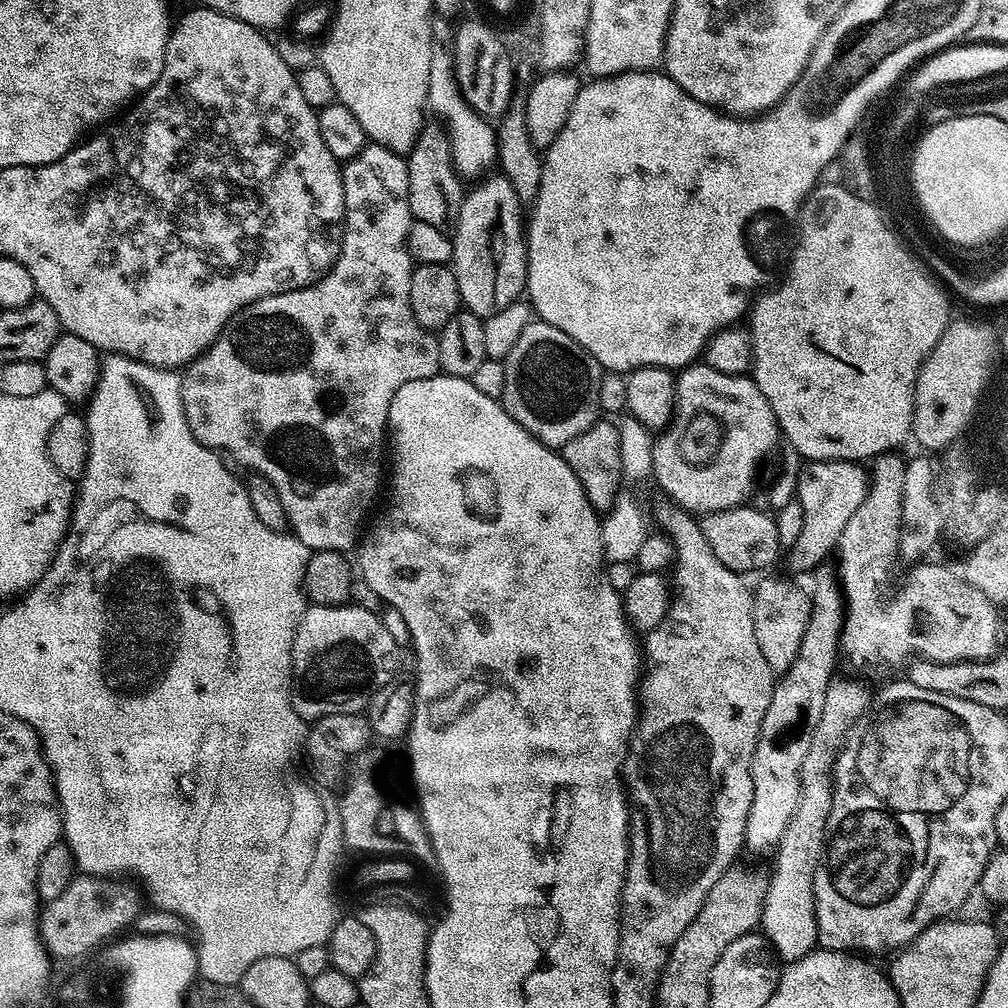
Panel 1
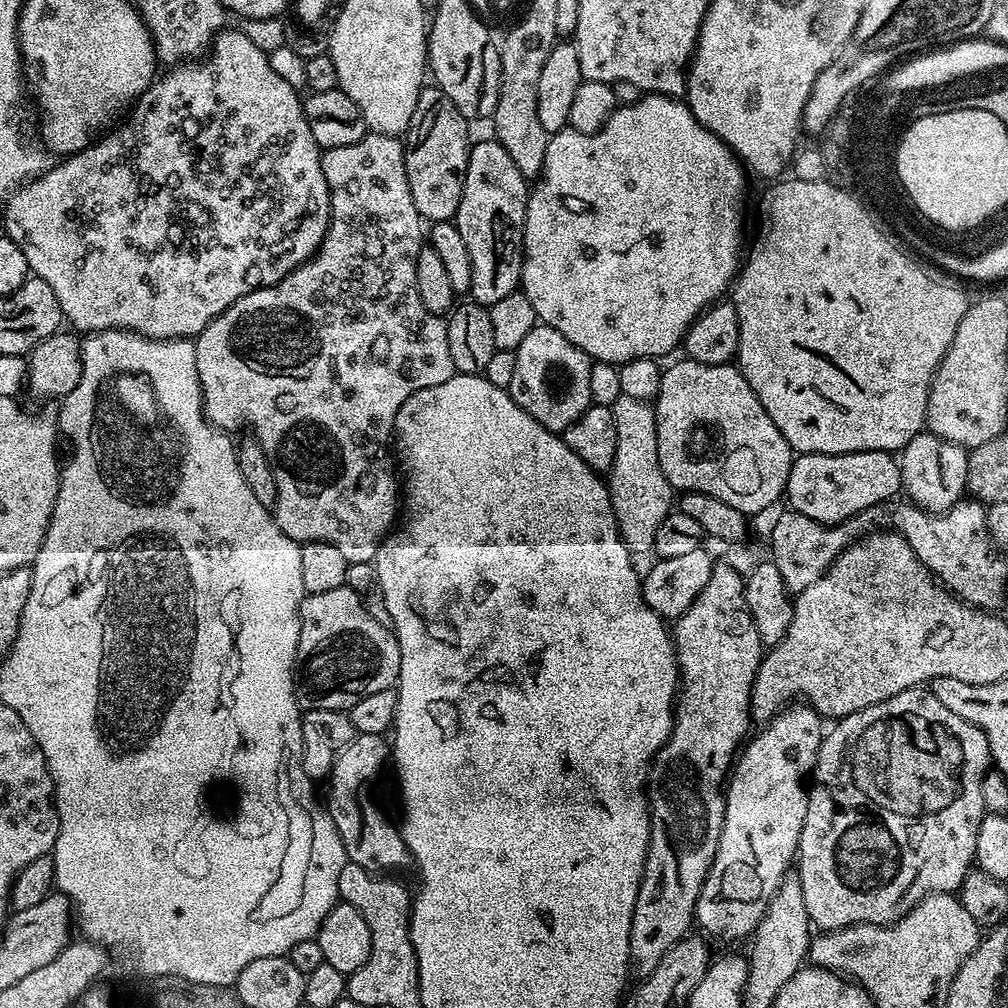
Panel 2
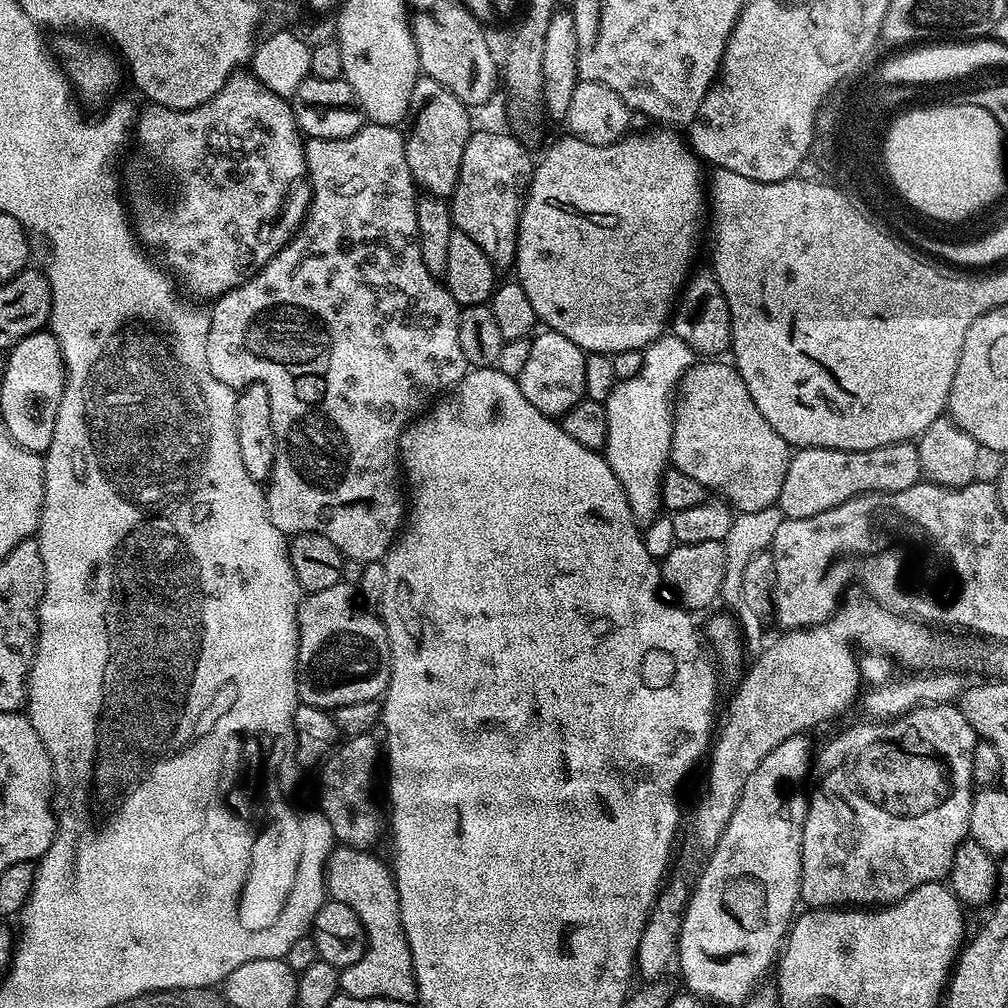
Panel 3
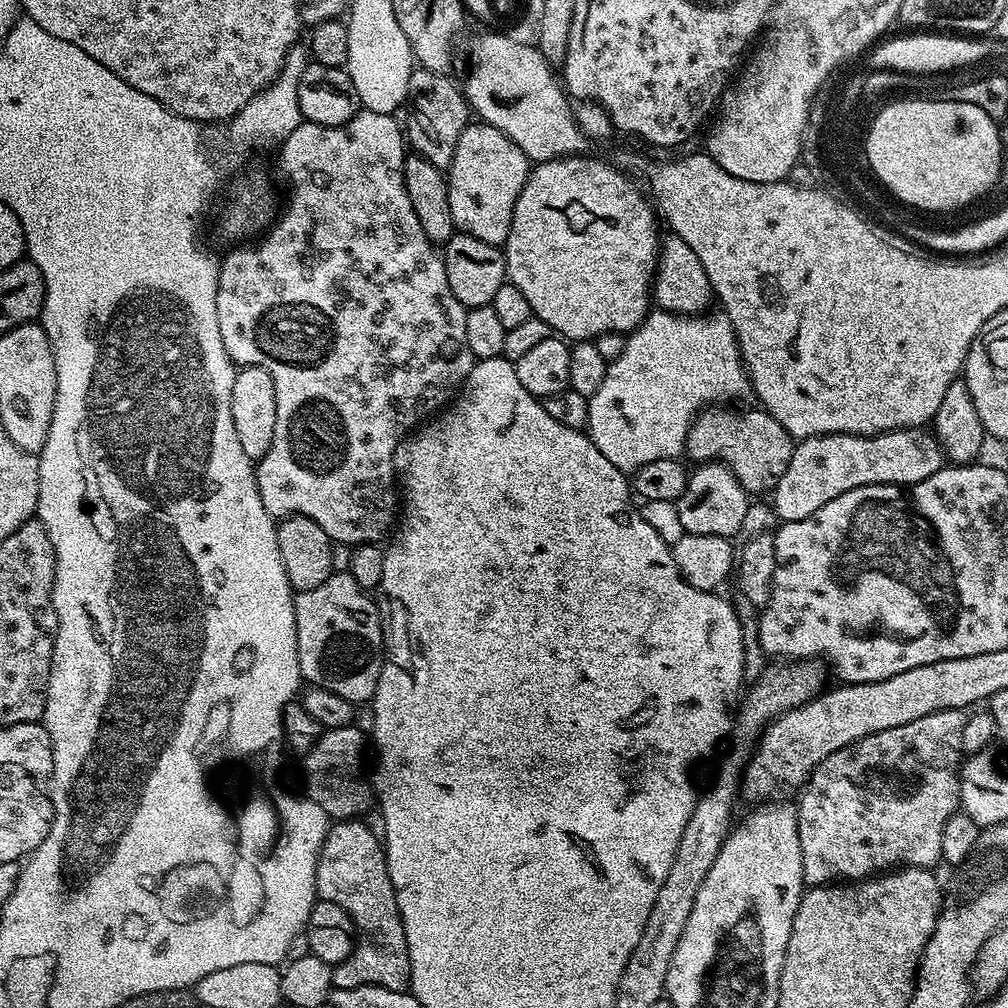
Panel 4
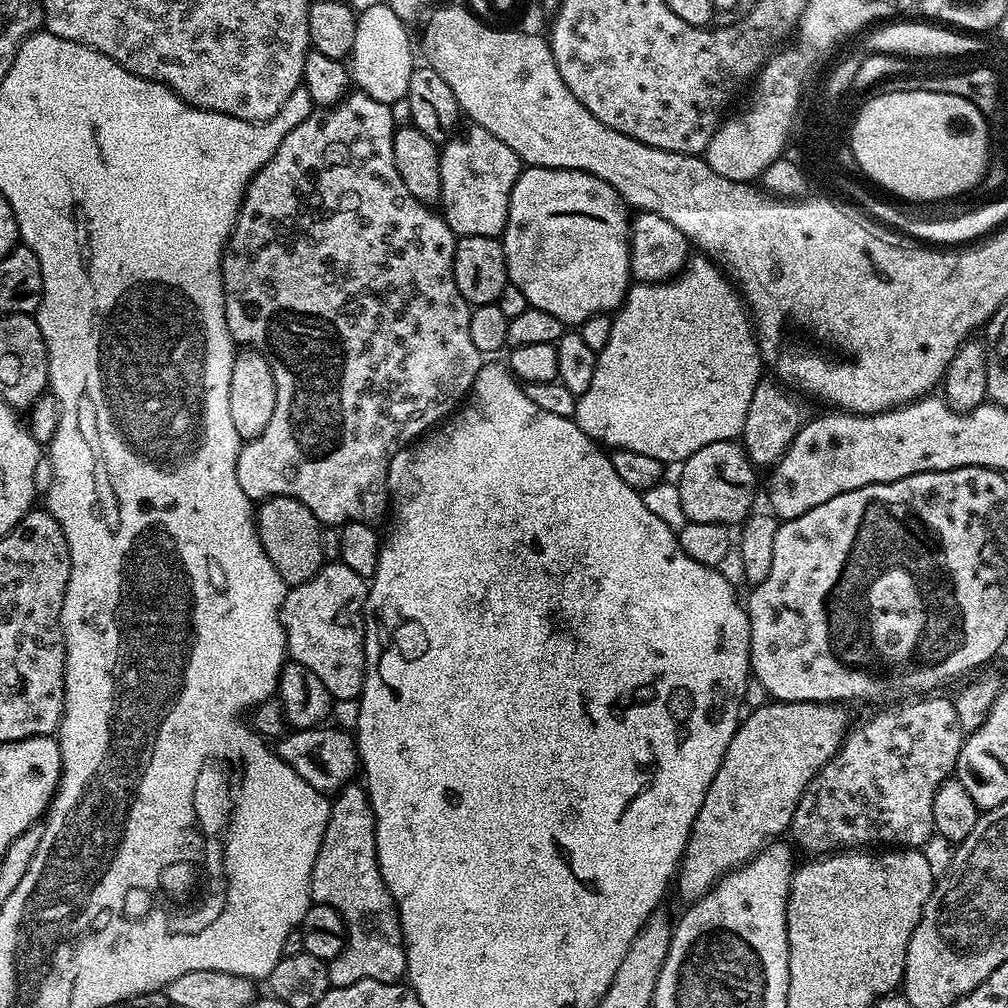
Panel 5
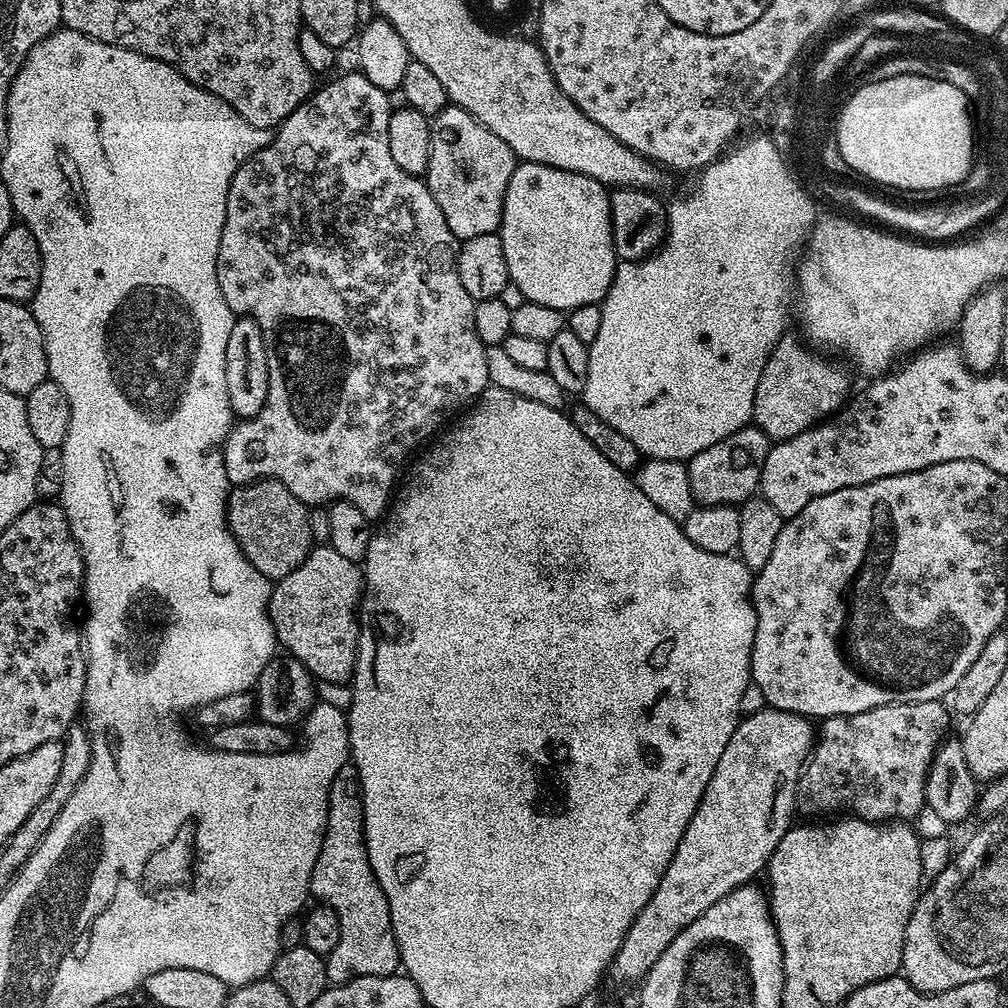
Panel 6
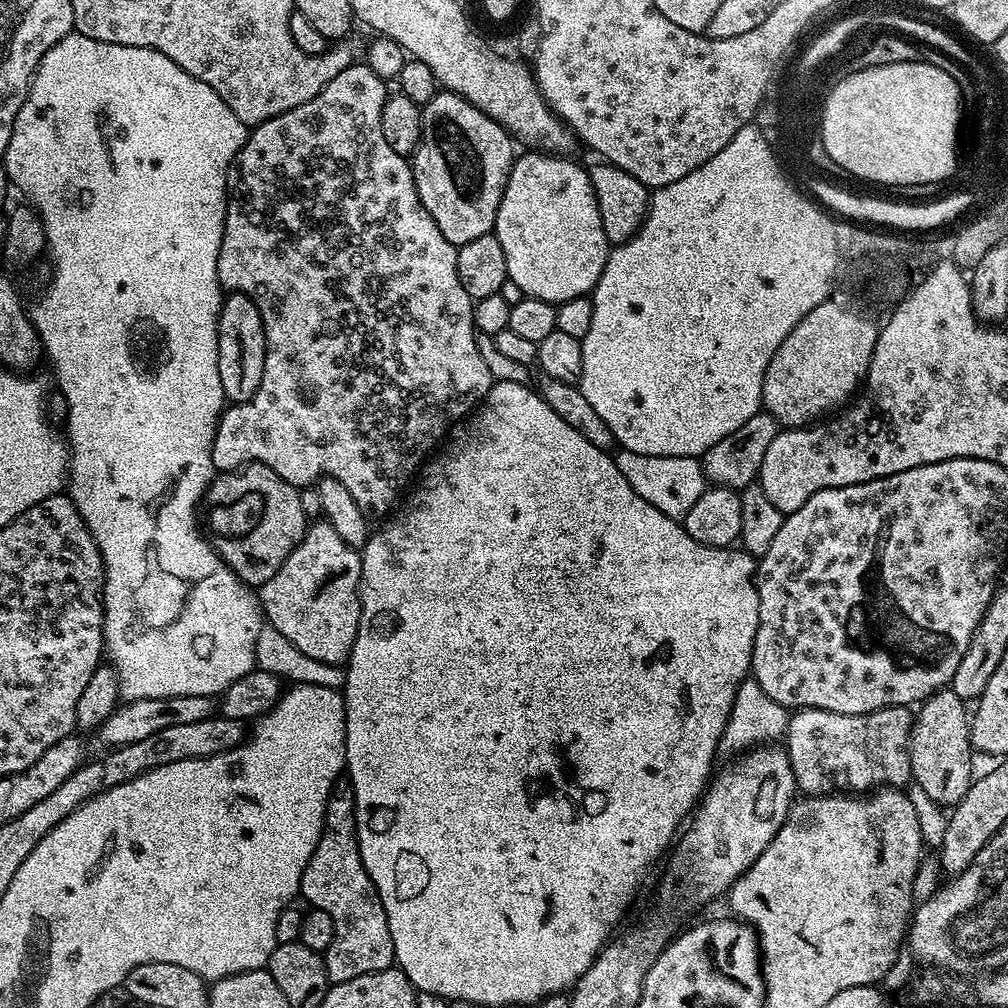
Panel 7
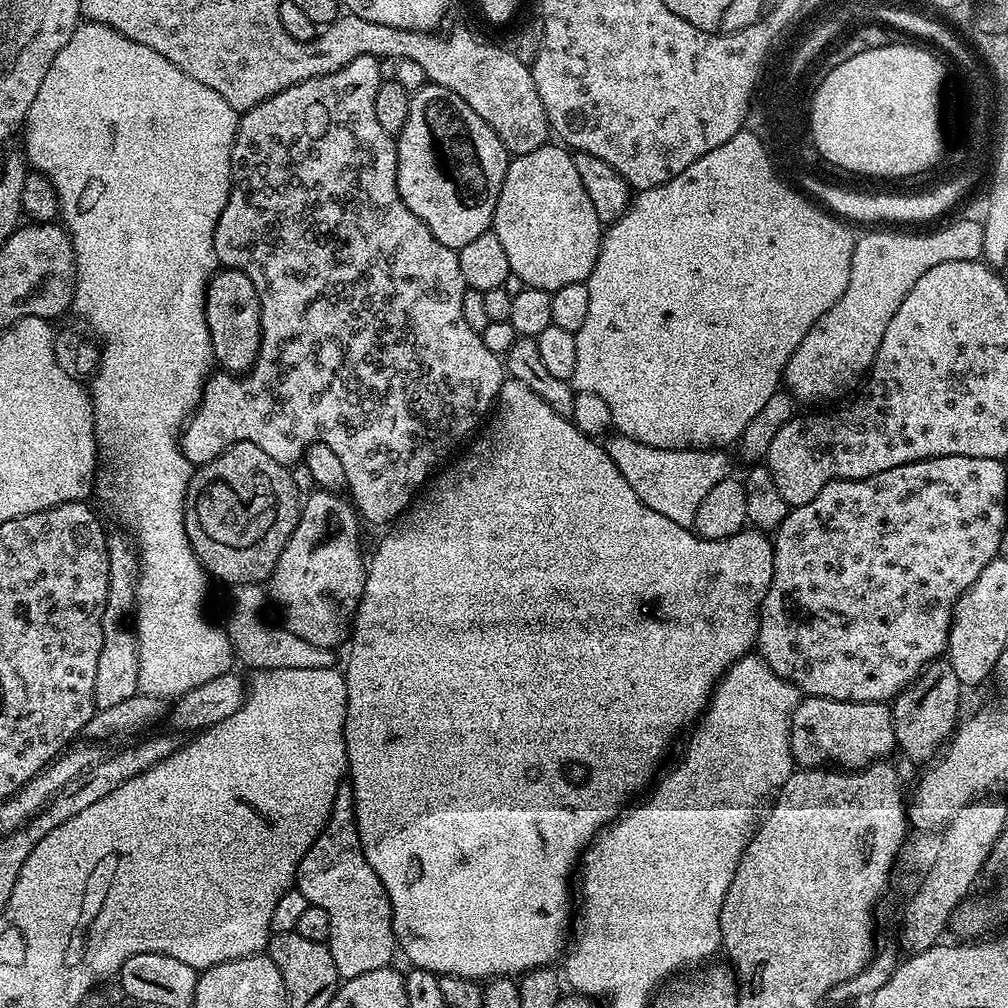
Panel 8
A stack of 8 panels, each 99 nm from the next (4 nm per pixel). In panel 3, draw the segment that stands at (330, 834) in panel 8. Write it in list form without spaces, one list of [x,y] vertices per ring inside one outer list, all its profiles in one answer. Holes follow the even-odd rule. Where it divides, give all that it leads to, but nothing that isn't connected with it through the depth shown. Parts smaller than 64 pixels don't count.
[[[336,846],[324,864],[324,886],[331,899],[346,902],[346,906],[358,914],[364,927],[364,937],[368,939],[362,958],[358,958],[354,966],[339,969],[341,993],[354,998],[390,998],[415,1005],[418,997],[414,962],[406,930],[402,926],[393,869],[389,865],[387,868],[372,850]]]

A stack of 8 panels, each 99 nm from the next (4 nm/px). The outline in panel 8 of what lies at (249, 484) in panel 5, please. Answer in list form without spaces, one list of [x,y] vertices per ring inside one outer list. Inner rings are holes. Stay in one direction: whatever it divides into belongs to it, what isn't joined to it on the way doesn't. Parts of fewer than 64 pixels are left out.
[[[375,56],[354,58],[354,62],[342,66],[342,70],[303,80],[274,94],[274,98],[266,98],[266,102],[260,102],[239,117],[236,141],[232,147],[232,189],[214,230],[214,250],[217,261],[223,267],[236,268],[246,274],[246,278],[254,282],[254,290],[258,290],[262,314],[260,356],[247,374],[220,374],[217,380],[215,377],[211,381],[210,391],[205,390],[202,394],[200,407],[188,417],[188,423],[180,433],[180,449],[193,466],[199,466],[218,458],[218,454],[226,451],[231,444],[254,442],[254,446],[258,446],[258,450],[266,450],[274,462],[293,466],[303,461],[304,451],[310,445],[317,442],[325,444],[338,454],[342,470],[346,470],[346,488],[352,491],[350,500],[357,513],[372,524],[387,525],[395,521],[425,487],[437,467],[435,464],[439,460],[447,461],[453,455],[451,452],[460,443],[463,445],[478,426],[485,423],[506,379],[506,364],[501,357],[486,350],[483,335],[475,332],[462,315],[466,285],[462,278],[462,266],[458,266],[459,251],[442,246],[442,242],[430,234],[426,222],[419,220],[398,194],[396,140],[386,134],[378,118],[374,118],[374,97],[382,83],[380,67],[381,61]]]

